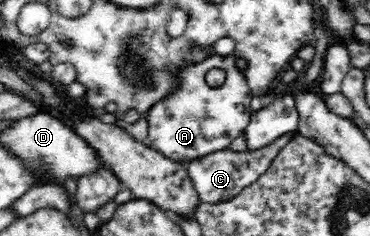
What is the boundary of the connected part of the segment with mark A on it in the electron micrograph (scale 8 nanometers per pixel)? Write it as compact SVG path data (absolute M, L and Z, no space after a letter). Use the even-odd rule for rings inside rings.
M214 54L202 62L188 63L178 71L178 86L145 115L149 148L168 159L188 164L228 149L242 135L253 113L250 107L253 96L244 72L236 67L236 59L234 54ZM212 68L222 68L226 72L224 82L216 87L209 86L204 78Z

